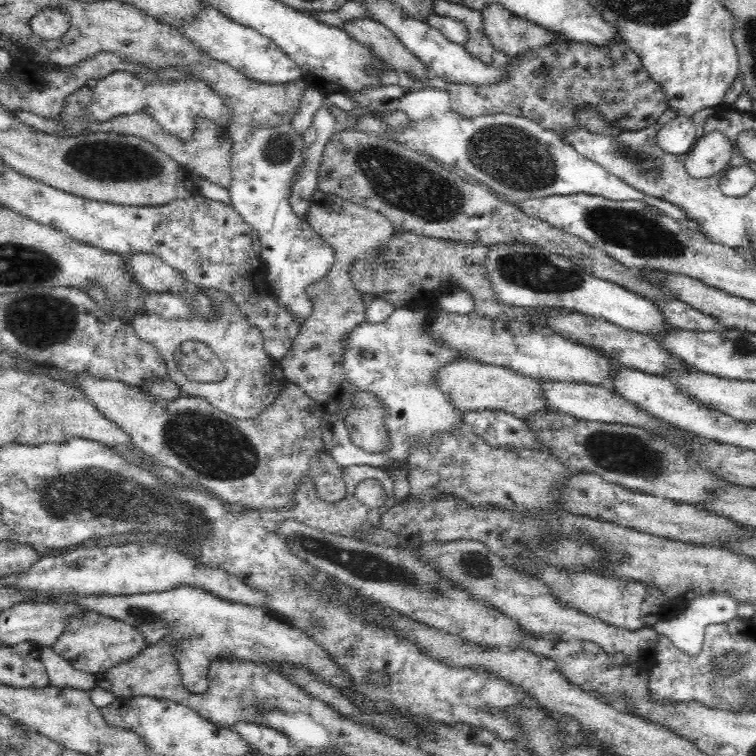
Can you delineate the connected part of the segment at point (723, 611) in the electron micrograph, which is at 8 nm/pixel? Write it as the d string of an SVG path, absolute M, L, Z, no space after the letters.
M704 595L687 601L687 606L680 614L673 616L672 619L660 620L654 624L656 632L667 636L674 646L677 646L682 652L694 656L705 638L705 628L708 625L722 624L730 622L737 617L737 602L734 597L728 595Z

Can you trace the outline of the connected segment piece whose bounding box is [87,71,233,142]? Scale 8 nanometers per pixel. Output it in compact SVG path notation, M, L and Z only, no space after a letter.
M116 71L104 78L97 79L95 86L90 88L91 101L87 112L89 118L96 122L106 122L116 115L131 115L144 111L148 113L165 131L180 141L191 141L193 138L196 122L200 118L226 127L231 121L233 109L225 103L224 97L214 92L212 87L203 81L182 81L181 83L146 83L134 75L124 71Z

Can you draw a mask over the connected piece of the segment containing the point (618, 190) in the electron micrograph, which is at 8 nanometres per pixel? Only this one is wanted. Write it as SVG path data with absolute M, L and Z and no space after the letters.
M433 87L410 91L398 98L392 110L404 110L411 124L399 130L393 140L433 161L437 158L441 166L464 177L487 184L499 197L509 201L544 198L552 194L568 196L584 193L612 201L642 201L678 222L691 223L685 212L675 204L634 189L610 174L600 163L578 154L570 143L537 122L506 113L458 117L450 109L449 102L447 90Z

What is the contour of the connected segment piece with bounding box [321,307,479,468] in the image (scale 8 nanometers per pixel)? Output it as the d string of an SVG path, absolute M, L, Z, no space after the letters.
M403 307L395 309L385 322L362 322L342 338L342 364L346 377L360 392L375 394L383 400L383 406L387 408L385 425L389 430L391 447L383 453L366 452L352 442L340 413L325 414L321 422L321 435L338 466L346 468L366 464L384 467L390 458L406 459L414 447L424 447L432 442L432 438L467 427L461 420L463 411L457 410L440 391L436 374L440 374L448 363L479 360L444 345L425 328L426 321L427 310Z

